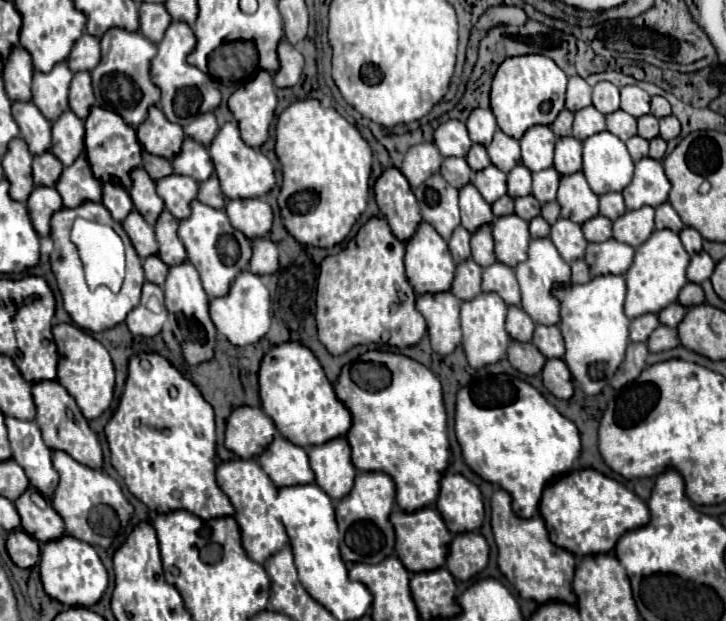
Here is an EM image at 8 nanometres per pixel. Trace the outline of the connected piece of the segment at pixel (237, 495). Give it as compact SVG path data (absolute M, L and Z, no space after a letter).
M244 458L220 462L216 468L216 482L222 488L222 492L230 498L236 510L234 518L240 524L242 544L246 554L254 562L264 564L274 552L280 552L288 544L288 534L284 530L284 524L272 512L272 502L276 500L278 488L270 484L270 478L266 476L266 472L262 472L262 468L258 468L256 460L244 460Z

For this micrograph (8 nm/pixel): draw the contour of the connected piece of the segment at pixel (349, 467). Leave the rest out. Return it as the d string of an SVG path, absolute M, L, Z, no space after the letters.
M344 436L308 450L316 484L334 500L342 500L354 486L356 468L350 460L350 444Z

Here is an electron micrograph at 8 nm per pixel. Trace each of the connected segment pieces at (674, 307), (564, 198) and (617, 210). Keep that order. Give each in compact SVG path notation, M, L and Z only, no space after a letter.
M674 302L674 304L666 306L666 308L658 314L660 322L666 324L666 326L670 326L670 328L676 328L676 326L684 320L684 316L686 316L686 308L684 308L680 302Z
M582 172L562 176L558 188L558 204L562 208L560 216L576 224L598 216L598 196L590 190Z
M612 192L612 194L602 194L600 196L600 214L602 216L606 216L610 220L616 220L624 212L626 212L626 204L624 204L622 194Z

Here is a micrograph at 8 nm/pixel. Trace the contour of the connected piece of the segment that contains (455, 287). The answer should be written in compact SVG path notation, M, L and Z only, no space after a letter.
M474 260L458 264L450 292L464 302L474 300L482 292L482 268Z

